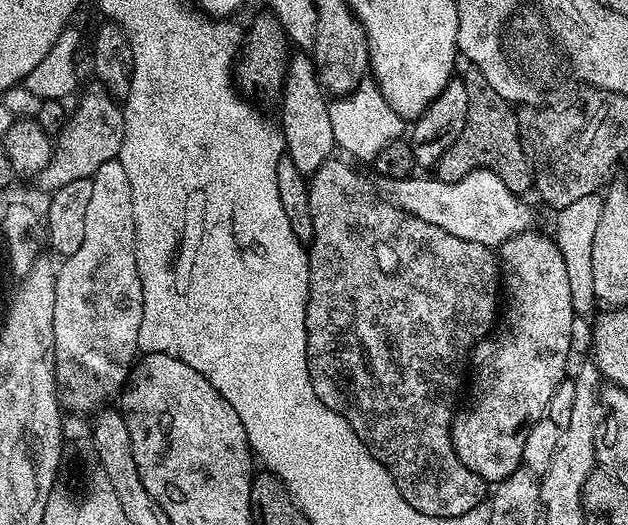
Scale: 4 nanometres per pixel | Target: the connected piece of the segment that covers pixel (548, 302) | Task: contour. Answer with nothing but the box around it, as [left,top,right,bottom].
[453,229,575,485]

